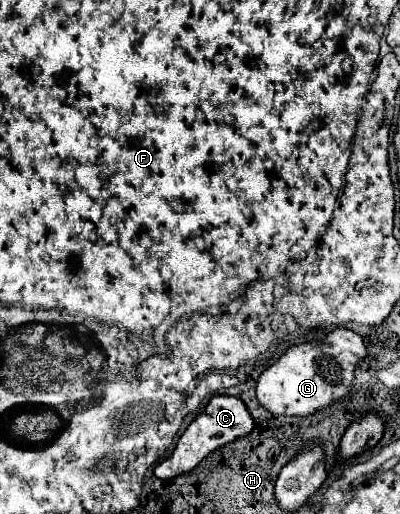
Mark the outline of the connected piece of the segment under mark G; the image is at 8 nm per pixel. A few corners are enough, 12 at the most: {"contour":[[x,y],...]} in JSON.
{"contour":[[335,329],[289,347],[257,381],[273,415],[309,417],[343,401],[367,357]]}

